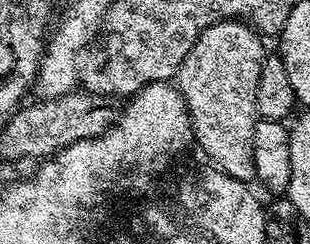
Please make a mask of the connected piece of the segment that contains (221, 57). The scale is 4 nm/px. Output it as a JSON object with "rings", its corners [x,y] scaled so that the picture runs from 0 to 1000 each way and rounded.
{"rings":[[[742,82],[681,98],[652,131],[642,164],[629,164],[616,213],[603,213],[603,246],[590,246],[565,324],[584,402],[610,447],[632,594],[648,594],[652,623],[687,660],[677,668],[697,693],[794,754],[813,750],[823,730],[816,561],[823,508],[835,492],[823,426],[823,361],[835,361],[835,295],[861,234],[861,209],[842,172],[852,172],[845,143],[794,90]]]}

